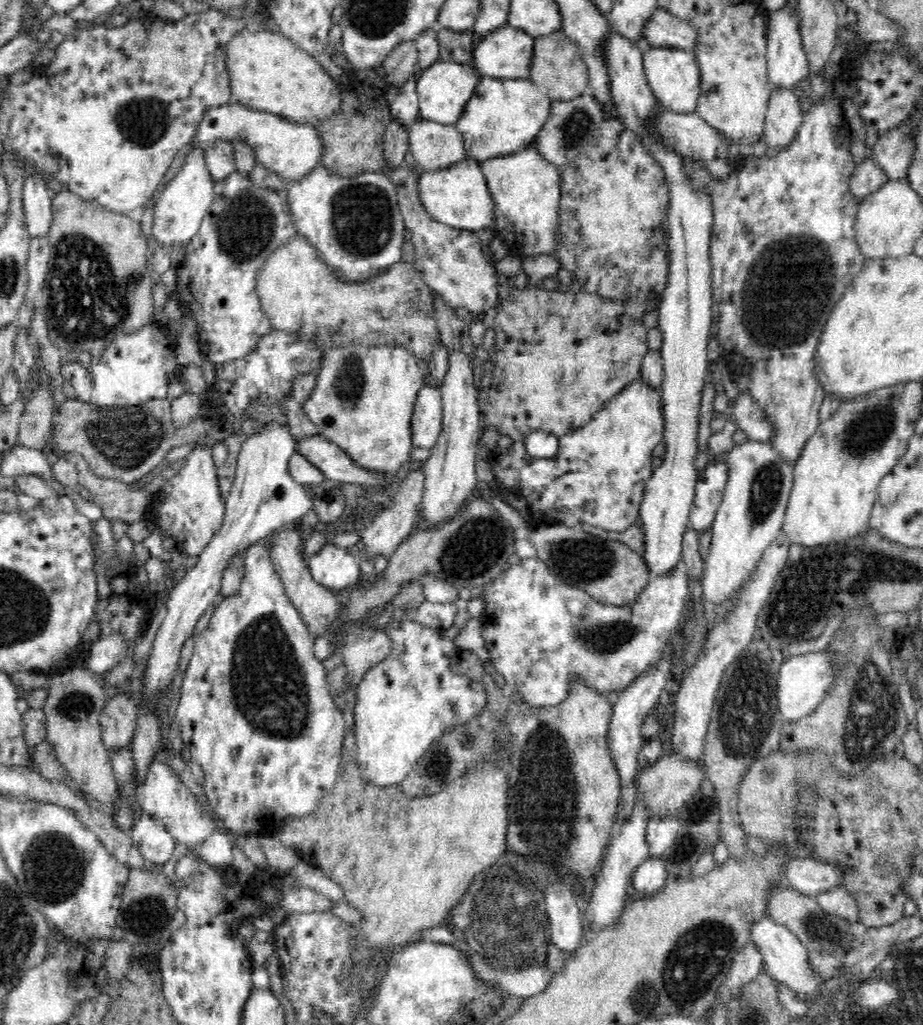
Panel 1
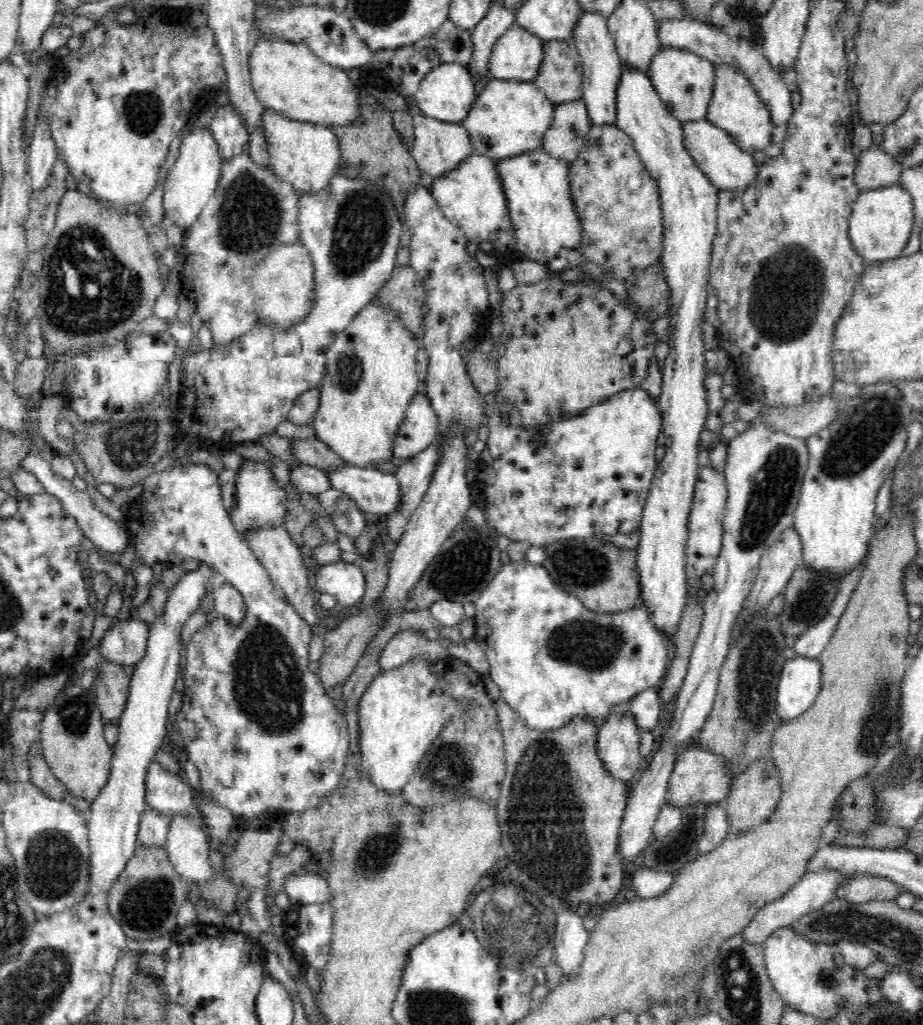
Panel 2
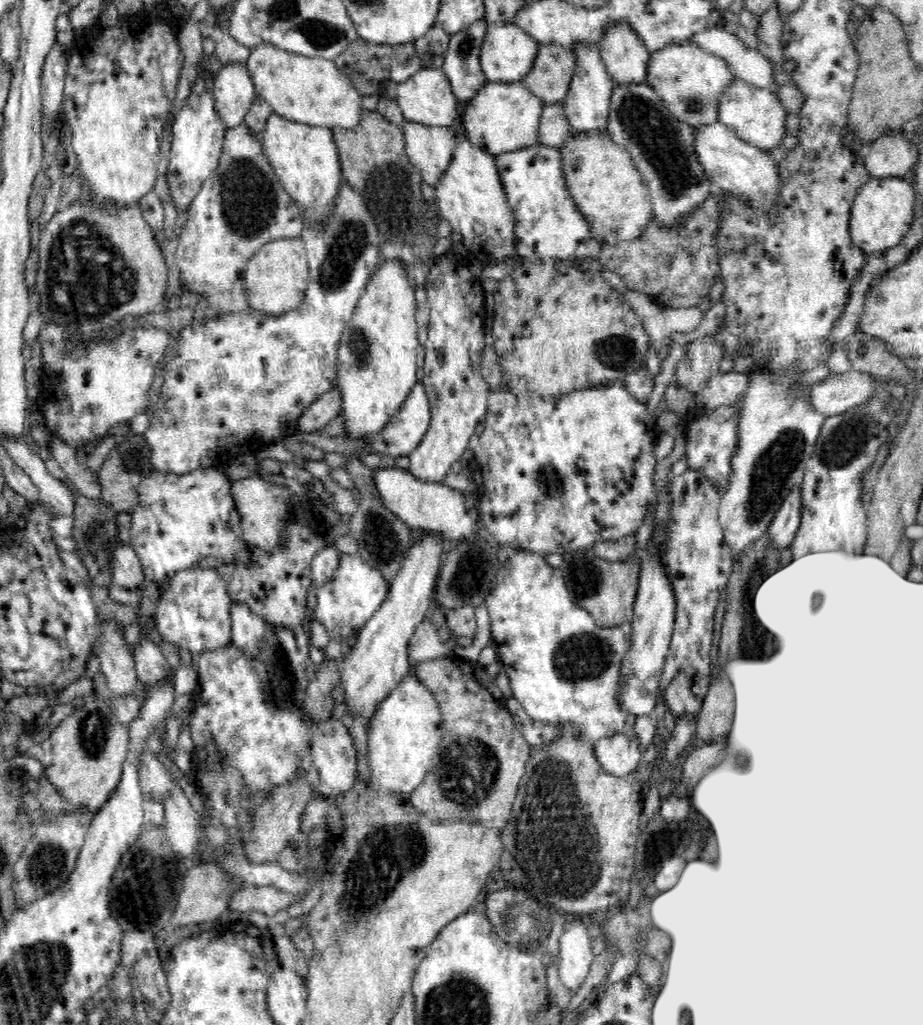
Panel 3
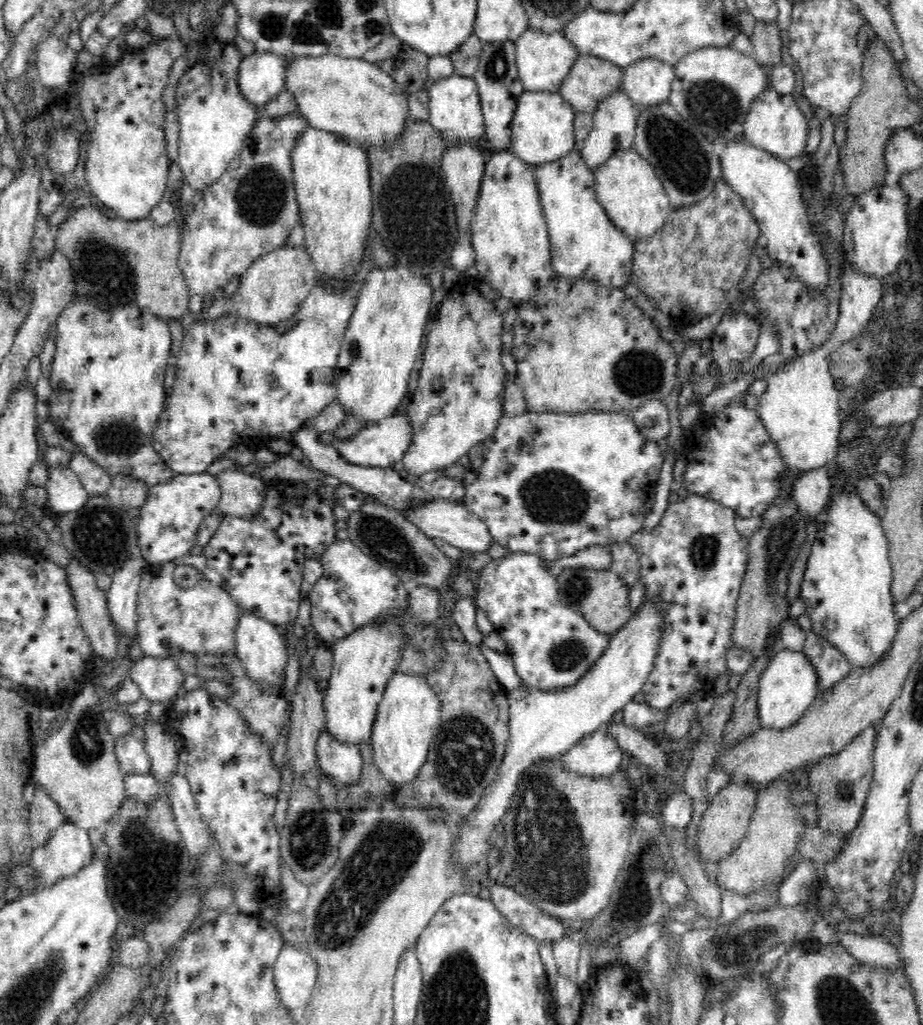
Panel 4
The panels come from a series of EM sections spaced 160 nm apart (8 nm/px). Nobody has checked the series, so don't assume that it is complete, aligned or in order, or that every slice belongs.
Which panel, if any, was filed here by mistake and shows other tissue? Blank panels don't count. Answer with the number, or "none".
none

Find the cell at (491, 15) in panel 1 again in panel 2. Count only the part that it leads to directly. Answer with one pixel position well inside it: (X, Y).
(484, 35)

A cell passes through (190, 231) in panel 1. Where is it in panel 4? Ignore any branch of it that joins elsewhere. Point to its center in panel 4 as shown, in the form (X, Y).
(215, 120)

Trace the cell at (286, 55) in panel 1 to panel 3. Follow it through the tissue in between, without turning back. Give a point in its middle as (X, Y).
(312, 91)

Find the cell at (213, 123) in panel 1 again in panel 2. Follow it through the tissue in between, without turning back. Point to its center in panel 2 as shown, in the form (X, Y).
(308, 155)

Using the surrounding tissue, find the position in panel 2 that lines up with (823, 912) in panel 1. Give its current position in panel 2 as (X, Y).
(822, 903)

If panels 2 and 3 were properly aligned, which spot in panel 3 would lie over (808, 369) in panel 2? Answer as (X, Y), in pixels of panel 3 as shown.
(812, 357)

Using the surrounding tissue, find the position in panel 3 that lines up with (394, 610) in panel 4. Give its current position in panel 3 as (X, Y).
(397, 624)

